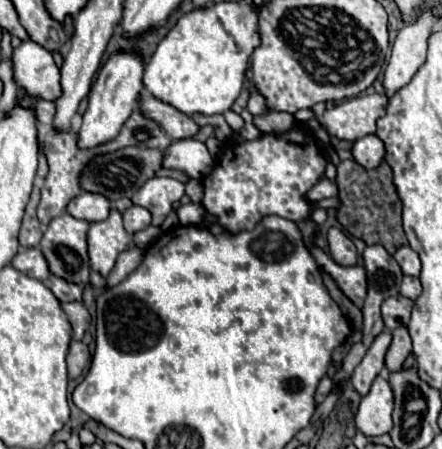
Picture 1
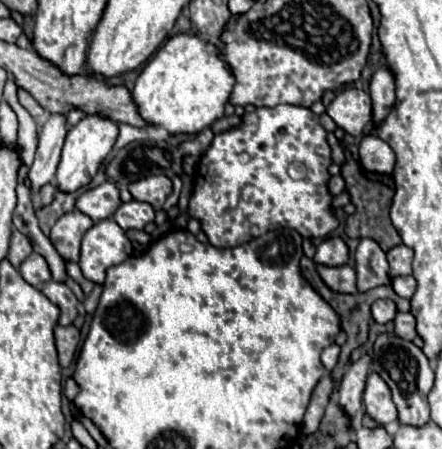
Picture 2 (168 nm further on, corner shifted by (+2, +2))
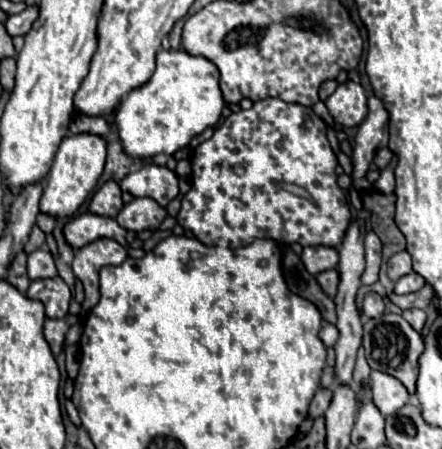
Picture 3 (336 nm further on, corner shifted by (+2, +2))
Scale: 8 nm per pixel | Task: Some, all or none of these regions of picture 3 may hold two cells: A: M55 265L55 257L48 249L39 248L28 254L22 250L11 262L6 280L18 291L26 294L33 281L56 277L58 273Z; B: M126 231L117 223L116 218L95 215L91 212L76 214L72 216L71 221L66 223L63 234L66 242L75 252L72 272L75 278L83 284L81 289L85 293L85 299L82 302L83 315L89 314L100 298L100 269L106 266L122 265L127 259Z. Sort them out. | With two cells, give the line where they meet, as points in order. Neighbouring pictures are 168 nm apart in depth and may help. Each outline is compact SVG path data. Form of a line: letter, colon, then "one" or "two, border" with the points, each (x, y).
A: two, border (28, 254), (26, 273), (31, 282)
B: two, border (126, 247), (113, 238), (101, 237), (74, 250)

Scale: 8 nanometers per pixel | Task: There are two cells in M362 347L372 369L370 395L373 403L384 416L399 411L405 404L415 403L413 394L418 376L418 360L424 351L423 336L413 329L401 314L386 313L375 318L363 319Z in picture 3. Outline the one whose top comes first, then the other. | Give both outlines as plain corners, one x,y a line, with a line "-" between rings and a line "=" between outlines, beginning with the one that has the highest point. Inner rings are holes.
383,312
375,318
363,319
362,329
362,347
369,367
401,380
413,395
418,376
418,360
424,351
423,336
401,314
395,313
=
372,370
368,379
373,403
376,404
382,415
391,415
393,412
399,411
405,404
415,403
413,395
407,391
401,380
393,375

